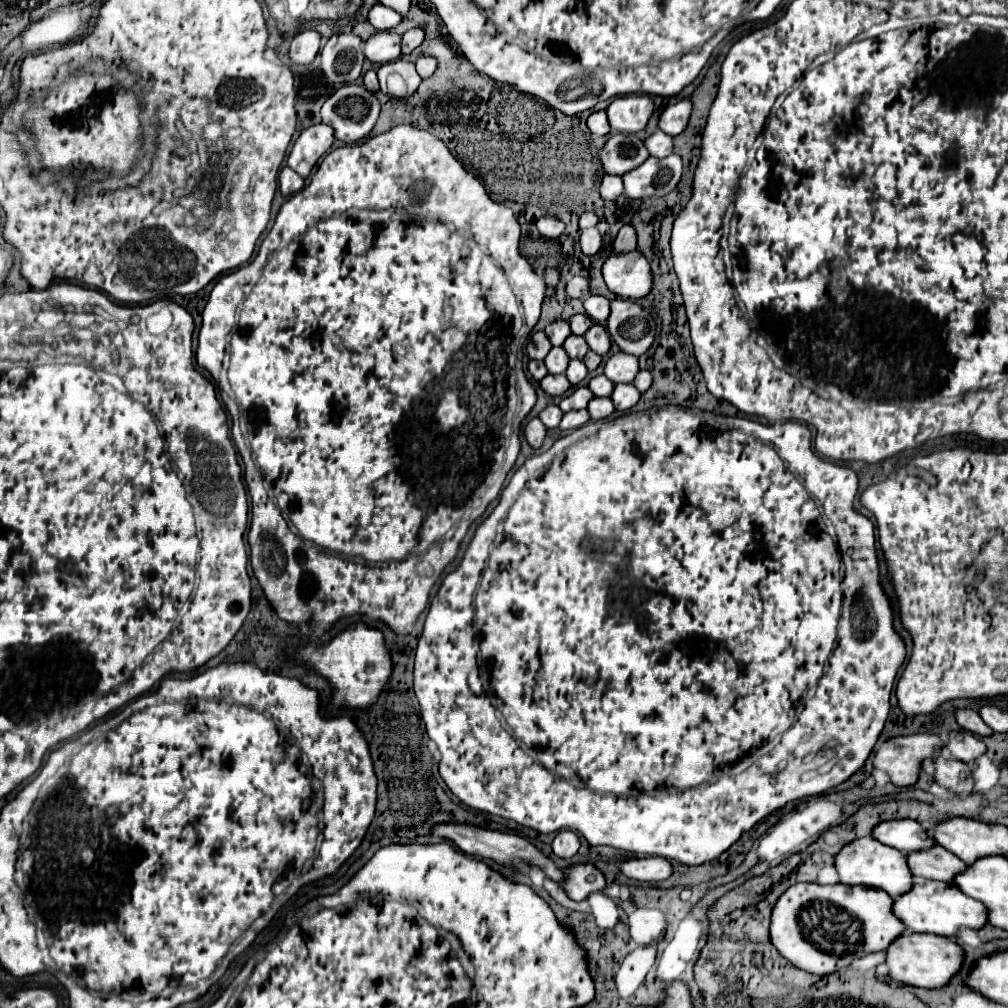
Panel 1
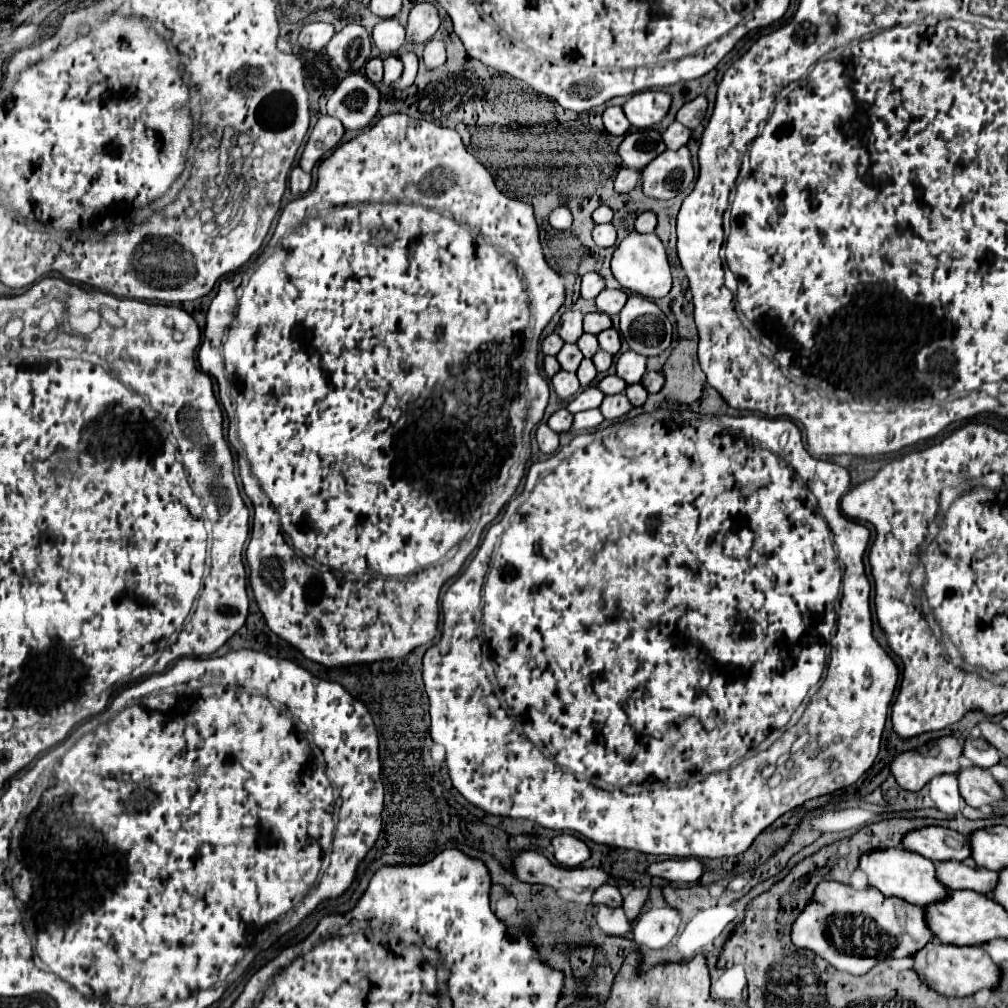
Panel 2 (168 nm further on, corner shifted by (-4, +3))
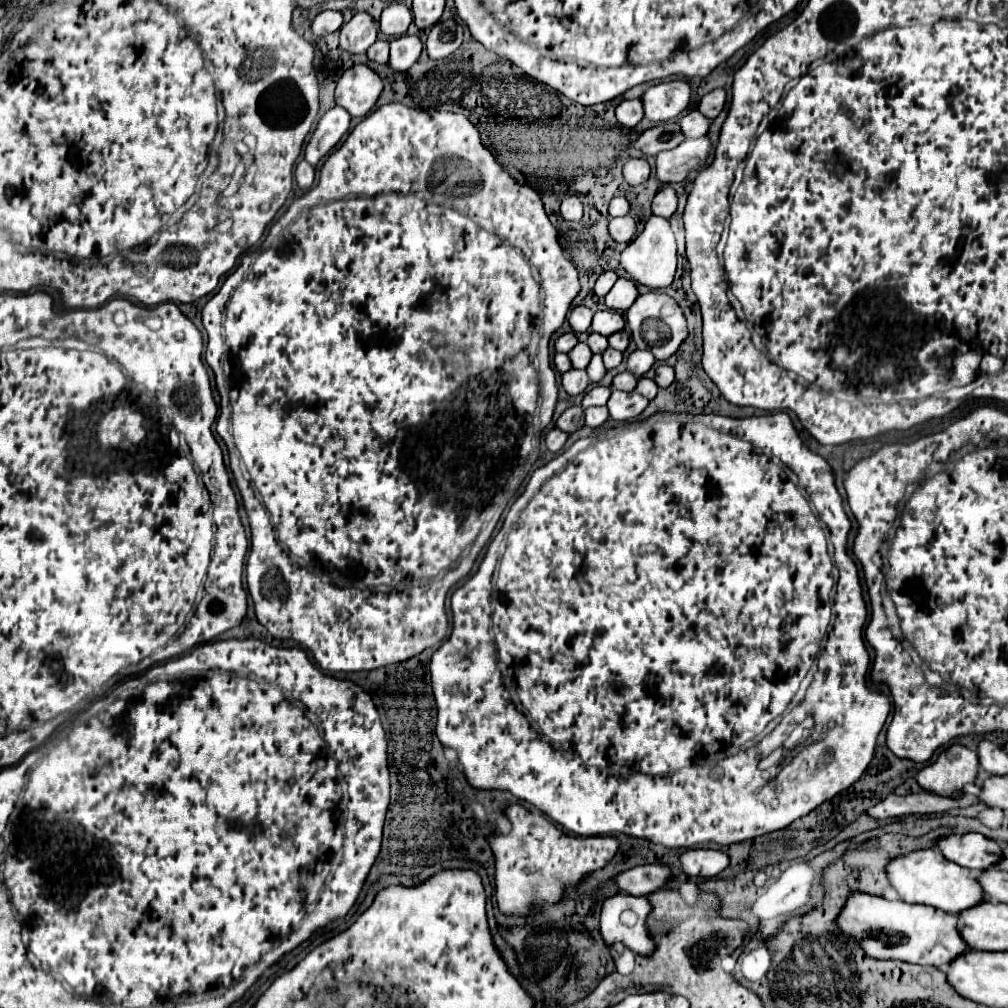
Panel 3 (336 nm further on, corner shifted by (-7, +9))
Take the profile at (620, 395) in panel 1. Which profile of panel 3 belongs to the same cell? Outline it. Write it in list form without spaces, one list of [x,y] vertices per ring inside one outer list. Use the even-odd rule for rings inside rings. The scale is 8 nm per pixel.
[[[641,377],[637,381],[637,387],[635,387],[635,391],[641,393],[643,397],[647,397],[647,399],[653,399],[657,395],[657,389],[659,389],[657,383],[653,379],[649,379],[649,377]]]

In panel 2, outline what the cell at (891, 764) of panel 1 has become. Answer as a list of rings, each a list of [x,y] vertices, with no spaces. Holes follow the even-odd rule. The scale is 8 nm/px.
[[[942,737],[916,753],[902,753],[892,761],[892,775],[908,791],[920,791],[936,775],[960,771],[962,743],[954,737]]]

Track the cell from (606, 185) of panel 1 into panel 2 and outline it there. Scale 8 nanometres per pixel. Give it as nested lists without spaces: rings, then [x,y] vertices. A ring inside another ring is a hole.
[[[620,169],[620,173],[616,175],[616,181],[614,181],[614,189],[618,193],[630,193],[638,185],[638,179],[640,179],[638,171],[634,171],[634,169]]]

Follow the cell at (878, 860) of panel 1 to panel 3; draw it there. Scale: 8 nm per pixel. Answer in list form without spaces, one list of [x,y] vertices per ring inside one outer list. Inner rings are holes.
[[[919,849],[919,851],[911,851],[907,855],[889,859],[887,861],[887,879],[903,901],[931,905],[931,907],[937,907],[937,909],[941,909],[945,913],[953,913],[953,915],[967,907],[973,907],[985,899],[983,889],[977,883],[973,871],[947,861],[937,849]]]

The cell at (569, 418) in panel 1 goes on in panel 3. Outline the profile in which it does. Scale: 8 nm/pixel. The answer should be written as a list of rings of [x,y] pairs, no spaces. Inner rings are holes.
[[[589,407],[585,409],[585,425],[587,427],[599,427],[607,421],[609,413],[607,413],[607,407]]]

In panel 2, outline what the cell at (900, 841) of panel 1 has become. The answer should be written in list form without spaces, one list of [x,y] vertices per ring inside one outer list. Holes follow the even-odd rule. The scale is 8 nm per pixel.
[[[924,827],[908,833],[908,837],[904,837],[904,849],[912,849],[934,863],[966,861],[970,857],[968,839],[944,827]]]

